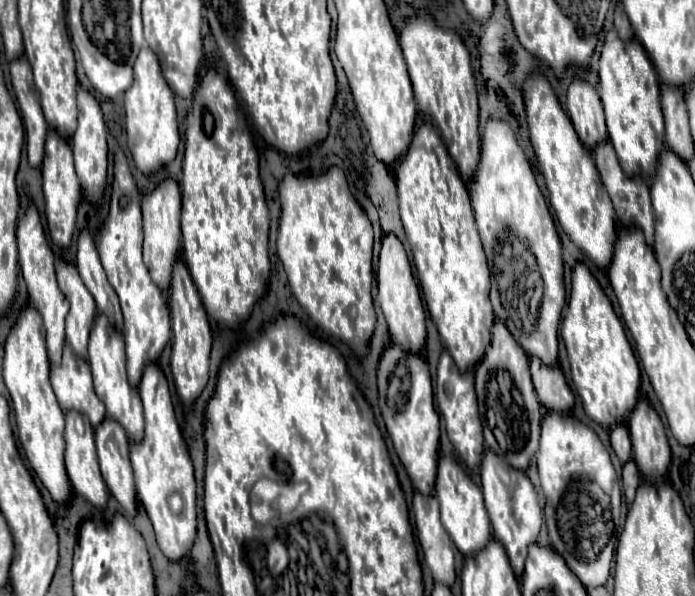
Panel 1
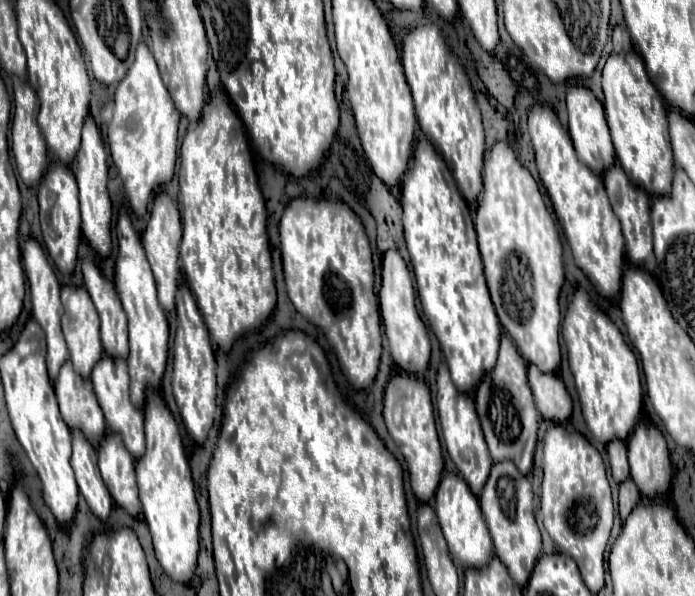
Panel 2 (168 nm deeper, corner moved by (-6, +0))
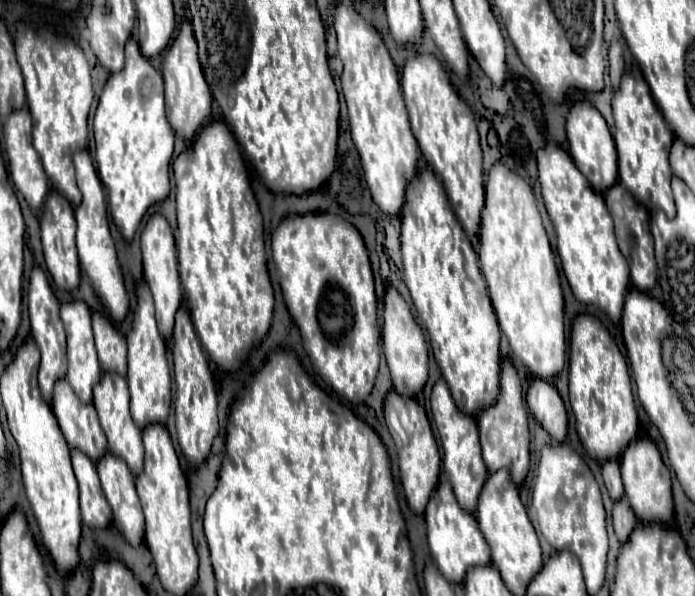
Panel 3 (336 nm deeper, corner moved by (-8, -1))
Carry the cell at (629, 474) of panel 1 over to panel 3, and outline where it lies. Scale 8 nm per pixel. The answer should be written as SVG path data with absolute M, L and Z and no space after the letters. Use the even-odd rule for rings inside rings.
M622 497L622 499L618 499L618 501L614 503L612 523L614 523L614 531L616 531L616 535L618 535L620 541L626 541L628 535L632 533L634 525L638 523L638 517L636 517L636 513L632 511L632 507L628 505L626 497Z

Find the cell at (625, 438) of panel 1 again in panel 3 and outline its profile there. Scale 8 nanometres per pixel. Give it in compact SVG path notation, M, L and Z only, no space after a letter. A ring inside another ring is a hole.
M608 459L602 465L602 477L604 477L604 485L610 497L614 501L620 499L624 495L624 485L622 485L622 475L620 475L620 463L616 459Z

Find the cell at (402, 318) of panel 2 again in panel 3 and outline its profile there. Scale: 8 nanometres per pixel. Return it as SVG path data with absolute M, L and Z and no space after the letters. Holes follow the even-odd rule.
M394 285L388 287L384 297L384 323L382 323L382 343L384 343L384 357L390 367L394 389L402 395L414 397L428 379L428 347L424 341L424 333L418 327L408 303L398 293Z

